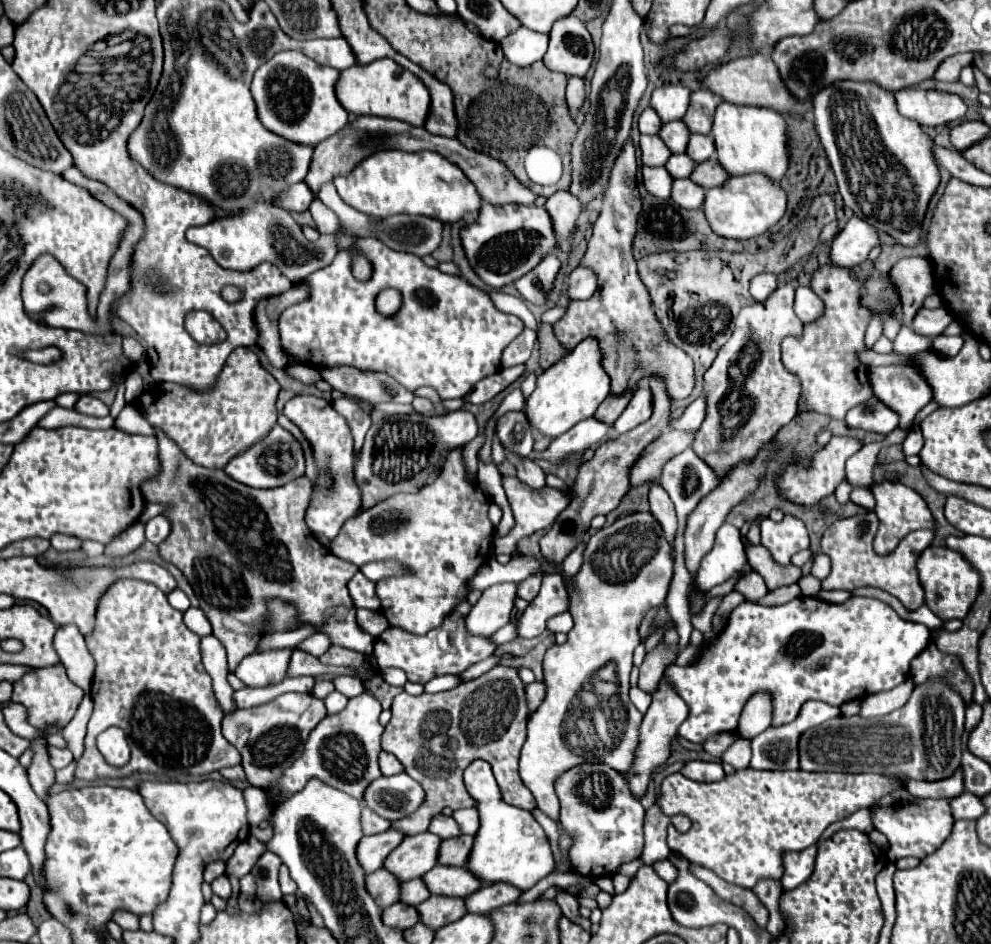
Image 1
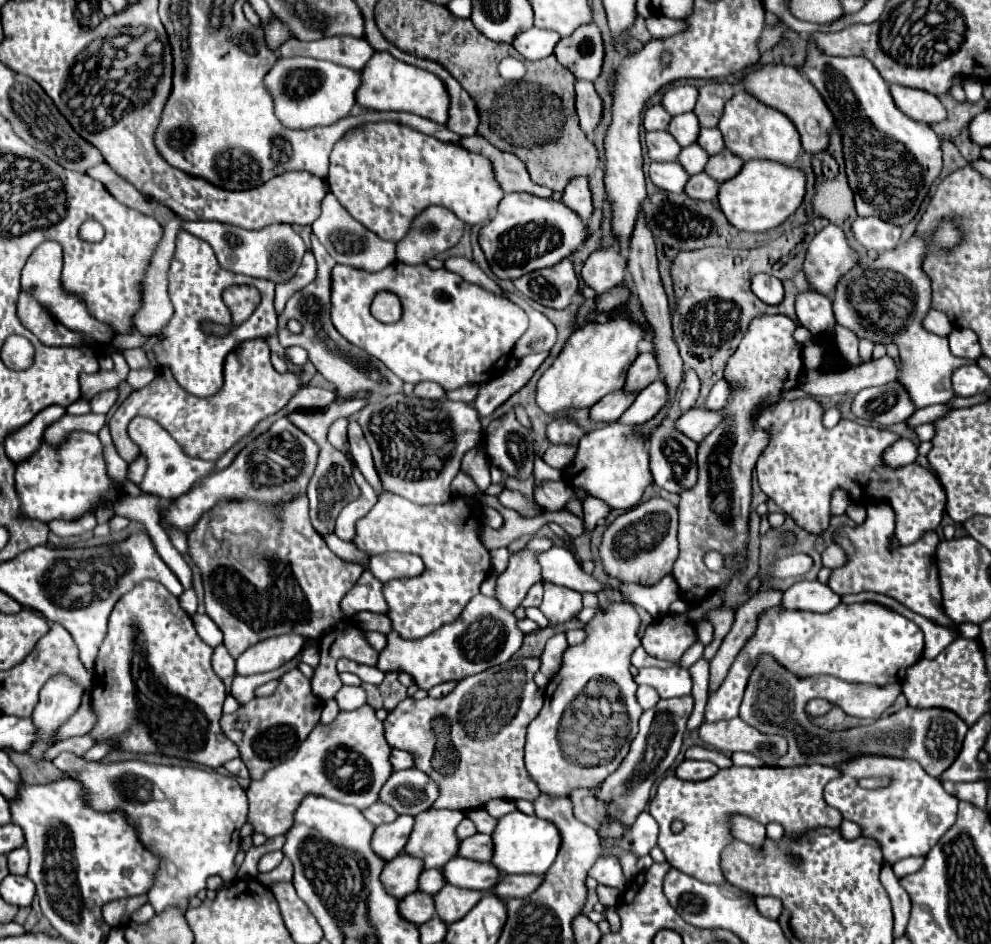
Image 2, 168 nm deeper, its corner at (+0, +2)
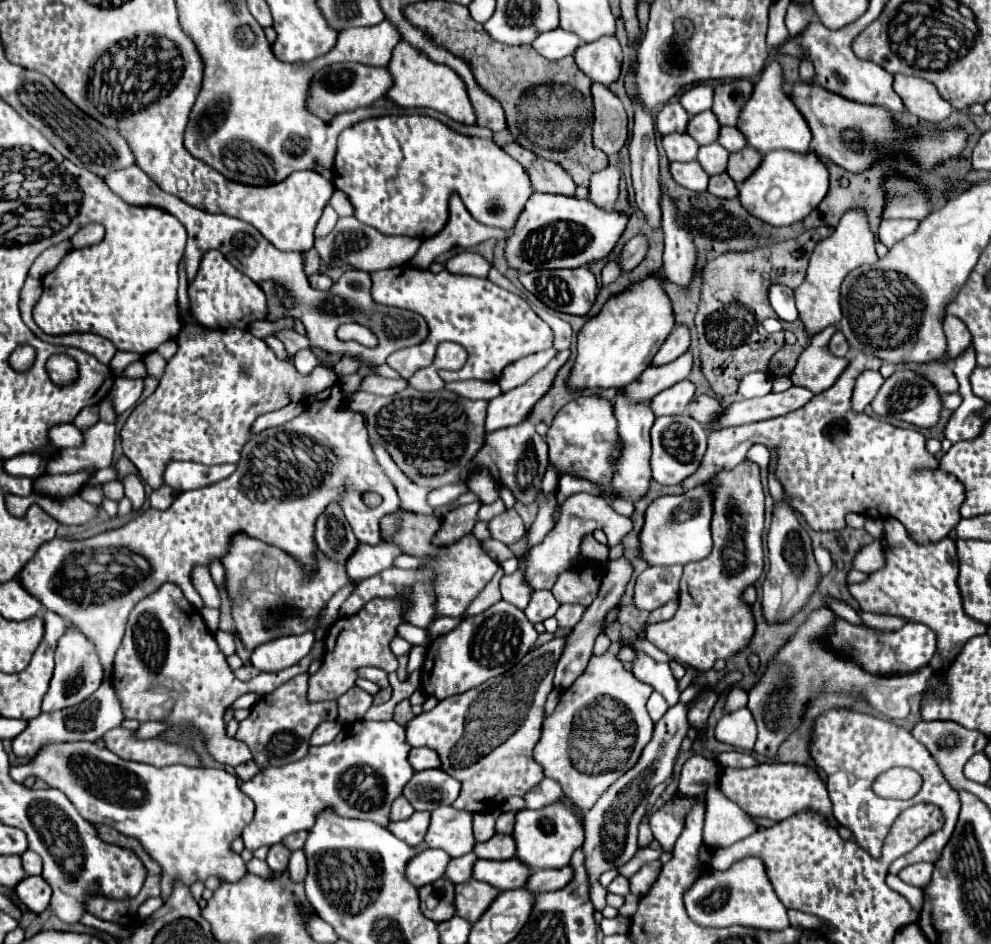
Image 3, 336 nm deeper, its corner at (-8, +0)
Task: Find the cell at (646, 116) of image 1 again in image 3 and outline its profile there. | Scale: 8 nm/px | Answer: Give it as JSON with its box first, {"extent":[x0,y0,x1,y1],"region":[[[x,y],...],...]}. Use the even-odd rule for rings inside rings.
{"extent":[656,102,688,134],"region":[[[668,102],[658,118],[656,118],[656,126],[658,130],[668,130],[668,132],[660,132],[660,134],[672,134],[672,132],[686,132],[688,126],[688,112],[682,108],[680,102]]]}

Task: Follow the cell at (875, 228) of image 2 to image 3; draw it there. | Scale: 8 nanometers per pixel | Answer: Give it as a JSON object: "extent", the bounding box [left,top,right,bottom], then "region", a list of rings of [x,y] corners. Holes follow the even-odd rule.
{"extent":[878,220,920,248],"region":[[[882,220],[878,240],[884,242],[888,248],[892,248],[902,238],[914,234],[918,224],[920,224],[918,220]]]}

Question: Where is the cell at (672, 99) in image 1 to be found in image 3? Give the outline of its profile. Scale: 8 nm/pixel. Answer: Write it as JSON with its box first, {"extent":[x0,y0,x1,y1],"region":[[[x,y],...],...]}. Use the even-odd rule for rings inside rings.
{"extent":[680,84,714,116],"region":[[[700,84],[700,86],[692,86],[690,90],[686,90],[680,98],[680,104],[684,106],[684,110],[690,116],[694,116],[698,112],[704,112],[704,110],[712,108],[712,96],[714,96],[712,86]]]}

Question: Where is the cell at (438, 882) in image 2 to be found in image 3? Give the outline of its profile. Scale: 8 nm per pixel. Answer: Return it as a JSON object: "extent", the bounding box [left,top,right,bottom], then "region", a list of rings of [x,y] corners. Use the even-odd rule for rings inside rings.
{"extent":[444,852,478,884],"region":[[[474,852],[470,854],[464,854],[462,858],[452,858],[448,868],[446,868],[446,874],[444,878],[452,880],[454,884],[460,884],[460,882],[468,882],[472,878],[472,866],[474,862],[478,860],[478,856]]]}

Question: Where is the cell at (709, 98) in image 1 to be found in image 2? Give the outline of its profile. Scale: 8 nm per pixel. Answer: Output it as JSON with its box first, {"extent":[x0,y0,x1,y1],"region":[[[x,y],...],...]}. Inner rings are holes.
{"extent":[694,82,732,128],"region":[[[722,82],[706,84],[698,90],[698,102],[694,106],[694,114],[698,116],[700,128],[716,128],[722,116],[722,108],[726,100],[732,98],[732,86]]]}

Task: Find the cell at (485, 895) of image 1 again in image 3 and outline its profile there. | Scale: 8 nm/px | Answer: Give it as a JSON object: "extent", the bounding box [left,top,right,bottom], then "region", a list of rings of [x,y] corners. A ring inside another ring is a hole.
{"extent":[526,866,574,894],"region":[[[566,866],[562,870],[538,870],[538,874],[532,874],[528,878],[526,888],[532,890],[534,894],[562,890],[572,880],[572,876],[574,876],[574,870],[570,866]]]}

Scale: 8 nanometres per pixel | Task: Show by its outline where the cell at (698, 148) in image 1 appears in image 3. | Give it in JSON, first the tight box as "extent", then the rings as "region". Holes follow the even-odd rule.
{"extent":[718,126,748,152],"region":[[[722,126],[718,142],[720,142],[728,152],[738,152],[738,150],[742,150],[742,148],[748,144],[748,142],[746,142],[746,136],[740,134],[740,130],[738,130],[738,128],[732,128],[732,126]]]}

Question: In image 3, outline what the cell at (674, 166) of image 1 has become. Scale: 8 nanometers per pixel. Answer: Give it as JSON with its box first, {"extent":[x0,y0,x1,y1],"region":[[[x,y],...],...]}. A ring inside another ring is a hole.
{"extent":[696,142,730,176],"region":[[[714,142],[714,144],[708,144],[708,146],[700,146],[696,160],[702,164],[706,174],[714,176],[714,174],[726,172],[728,156],[730,156],[730,152],[726,148],[722,148],[718,142]]]}

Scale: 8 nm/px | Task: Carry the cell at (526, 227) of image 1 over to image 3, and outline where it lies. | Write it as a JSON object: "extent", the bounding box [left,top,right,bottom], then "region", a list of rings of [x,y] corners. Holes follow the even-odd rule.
{"extent":[506,192,628,272],"region":[[[534,192],[520,214],[512,236],[506,240],[506,260],[514,270],[532,272],[540,270],[540,250],[542,268],[578,268],[590,262],[606,258],[616,246],[628,224],[628,216],[616,210],[604,210],[594,206],[590,200],[542,194]]]}

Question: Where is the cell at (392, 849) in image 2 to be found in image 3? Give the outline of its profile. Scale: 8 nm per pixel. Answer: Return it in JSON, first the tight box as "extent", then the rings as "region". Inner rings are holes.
{"extent":[388,812,430,846],"region":[[[414,812],[408,820],[400,820],[400,822],[390,822],[388,830],[404,840],[408,846],[418,846],[424,842],[426,830],[430,824],[430,812]]]}

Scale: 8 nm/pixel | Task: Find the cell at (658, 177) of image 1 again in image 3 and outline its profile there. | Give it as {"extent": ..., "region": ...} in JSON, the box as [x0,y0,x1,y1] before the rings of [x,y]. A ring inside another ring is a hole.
{"extent":[670,160,710,192],"region":[[[694,160],[694,162],[672,162],[670,164],[670,172],[674,176],[674,180],[688,188],[688,190],[694,190],[694,192],[704,192],[706,186],[708,186],[708,180],[710,176],[702,170],[702,166]]]}

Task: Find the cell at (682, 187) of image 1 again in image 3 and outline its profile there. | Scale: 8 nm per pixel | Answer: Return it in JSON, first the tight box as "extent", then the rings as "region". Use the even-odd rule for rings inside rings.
{"extent":[708,172,738,198],"region":[[[722,172],[722,174],[716,174],[716,176],[710,178],[708,192],[712,192],[718,198],[736,198],[738,196],[738,186],[726,172]]]}

